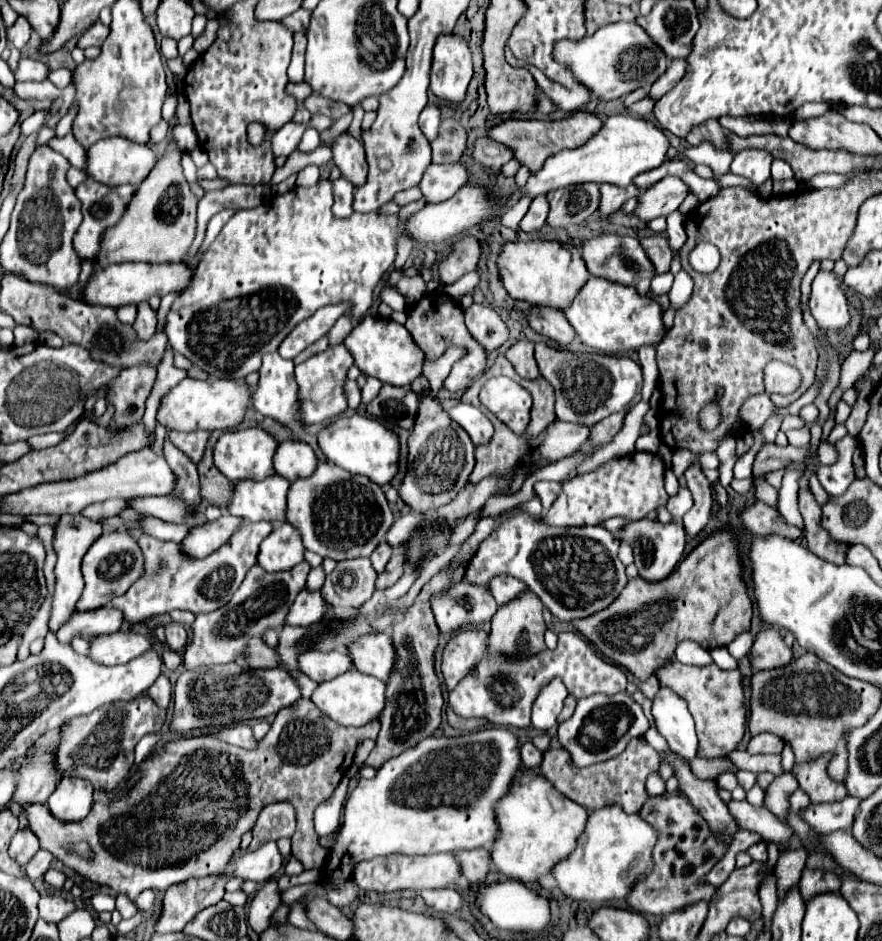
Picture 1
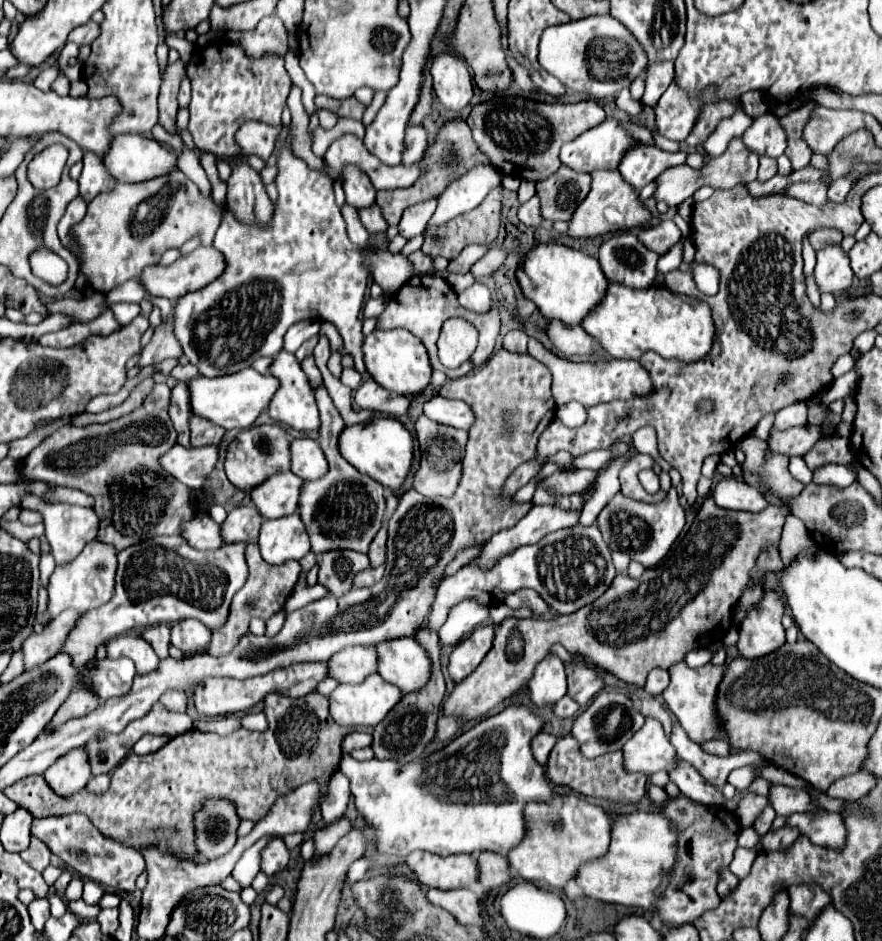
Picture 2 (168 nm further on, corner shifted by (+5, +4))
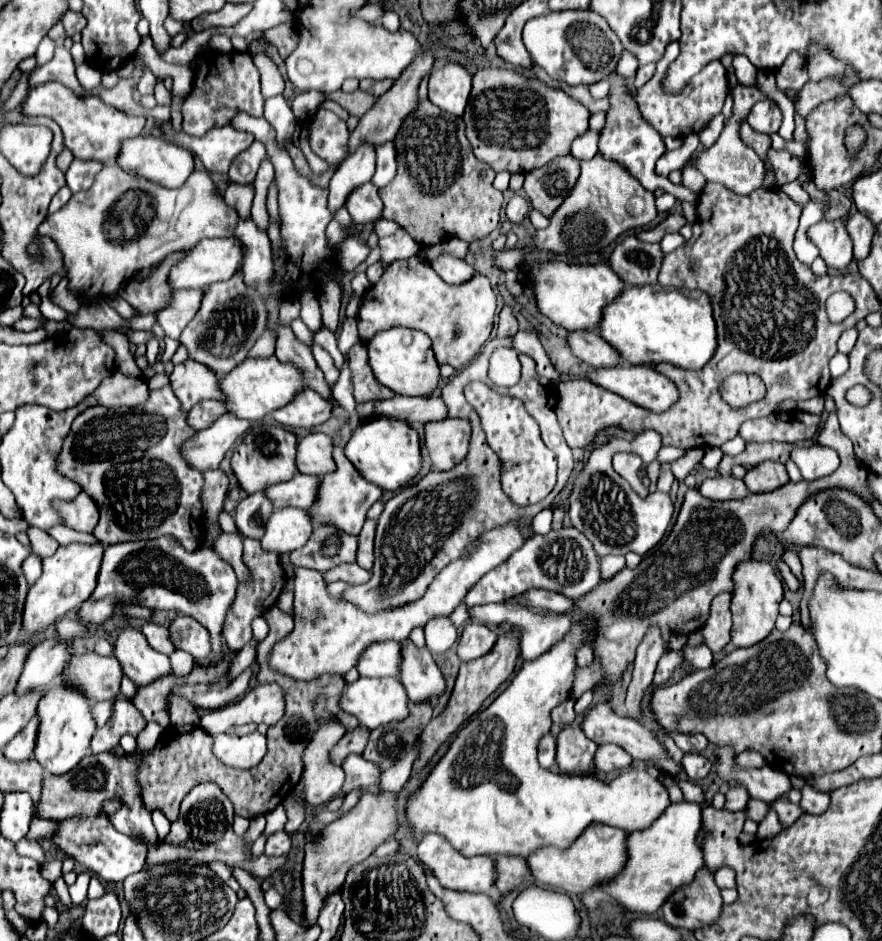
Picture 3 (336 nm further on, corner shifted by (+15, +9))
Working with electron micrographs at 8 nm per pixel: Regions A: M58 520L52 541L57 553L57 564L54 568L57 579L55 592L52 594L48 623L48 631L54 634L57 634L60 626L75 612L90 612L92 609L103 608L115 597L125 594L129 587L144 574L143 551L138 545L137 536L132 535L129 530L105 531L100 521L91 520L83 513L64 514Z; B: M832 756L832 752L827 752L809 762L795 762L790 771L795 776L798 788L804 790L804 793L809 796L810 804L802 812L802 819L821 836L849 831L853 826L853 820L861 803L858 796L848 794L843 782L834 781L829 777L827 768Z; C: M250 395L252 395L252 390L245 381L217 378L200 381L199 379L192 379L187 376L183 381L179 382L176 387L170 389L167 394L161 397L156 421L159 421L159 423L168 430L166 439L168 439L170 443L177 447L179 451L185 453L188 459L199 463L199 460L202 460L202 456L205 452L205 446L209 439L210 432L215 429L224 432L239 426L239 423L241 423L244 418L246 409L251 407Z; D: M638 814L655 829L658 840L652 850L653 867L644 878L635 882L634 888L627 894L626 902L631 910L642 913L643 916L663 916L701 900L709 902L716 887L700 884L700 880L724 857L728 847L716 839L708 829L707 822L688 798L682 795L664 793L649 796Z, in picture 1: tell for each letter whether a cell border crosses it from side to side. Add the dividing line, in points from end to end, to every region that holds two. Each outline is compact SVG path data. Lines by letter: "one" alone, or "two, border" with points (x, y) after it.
A: two, border (104, 530), (88, 547), (82, 557), (83, 587), (79, 598), (74, 604), (76, 611)
B: two, border (848, 795), (836, 802), (810, 804)
C: two, border (168, 431), (172, 429), (187, 432), (204, 429), (209, 432)
D: one

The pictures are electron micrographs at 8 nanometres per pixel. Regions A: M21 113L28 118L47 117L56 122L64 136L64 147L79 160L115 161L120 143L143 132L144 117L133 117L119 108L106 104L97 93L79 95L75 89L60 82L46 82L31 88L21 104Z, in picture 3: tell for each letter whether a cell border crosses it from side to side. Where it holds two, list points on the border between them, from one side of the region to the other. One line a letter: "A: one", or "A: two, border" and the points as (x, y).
A: one

